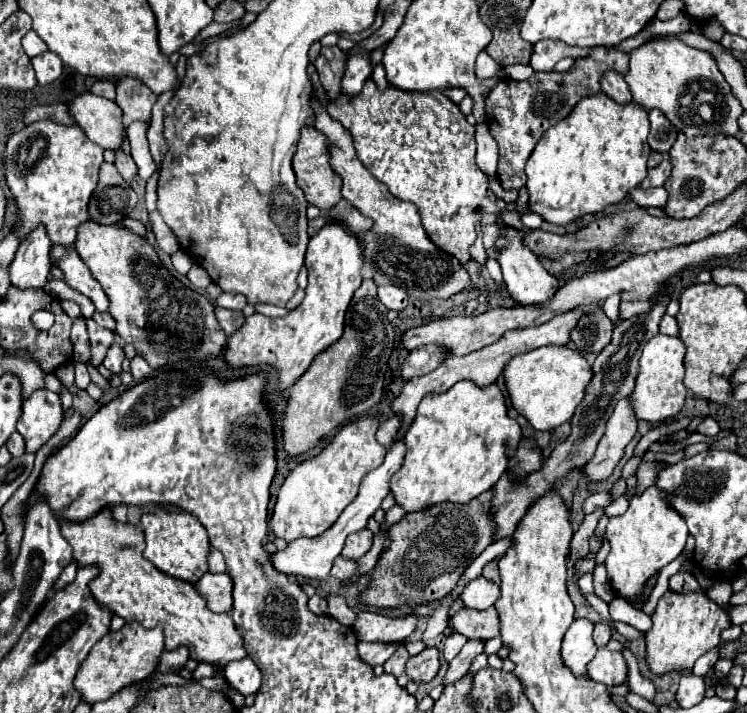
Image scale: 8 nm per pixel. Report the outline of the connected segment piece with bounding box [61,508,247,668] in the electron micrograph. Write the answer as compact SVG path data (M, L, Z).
M103 508L103 512L97 512L91 520L61 520L61 534L71 544L77 566L99 568L99 574L89 584L95 600L105 604L123 620L139 622L147 630L161 624L167 650L187 646L191 658L219 664L221 668L227 662L241 660L247 654L231 616L211 612L191 584L167 576L155 568L143 556L145 532L137 530L137 526L131 522L115 520L111 508Z

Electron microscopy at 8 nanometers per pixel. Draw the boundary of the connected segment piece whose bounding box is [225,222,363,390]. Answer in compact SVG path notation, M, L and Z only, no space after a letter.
M327 222L311 240L305 254L309 284L305 300L283 318L253 314L243 328L227 340L225 358L231 366L261 366L271 364L279 370L279 388L289 388L313 362L313 358L331 346L343 334L345 312L355 290L361 286L363 248L359 238L341 222Z

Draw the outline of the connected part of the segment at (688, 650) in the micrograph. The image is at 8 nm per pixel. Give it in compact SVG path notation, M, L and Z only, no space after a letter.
M703 590L699 592L665 592L653 614L653 626L645 632L647 662L655 674L693 668L695 660L713 650L721 642L721 630L731 626L731 618L725 608L719 608L713 600L707 600Z

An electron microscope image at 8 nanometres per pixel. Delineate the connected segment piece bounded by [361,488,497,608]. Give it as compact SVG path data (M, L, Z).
M495 488L467 504L443 502L423 512L405 514L401 522L389 528L391 546L381 554L373 582L363 592L361 602L377 608L395 608L407 602L421 604L445 598L471 562L495 542L497 524L491 516L491 496L495 496Z

